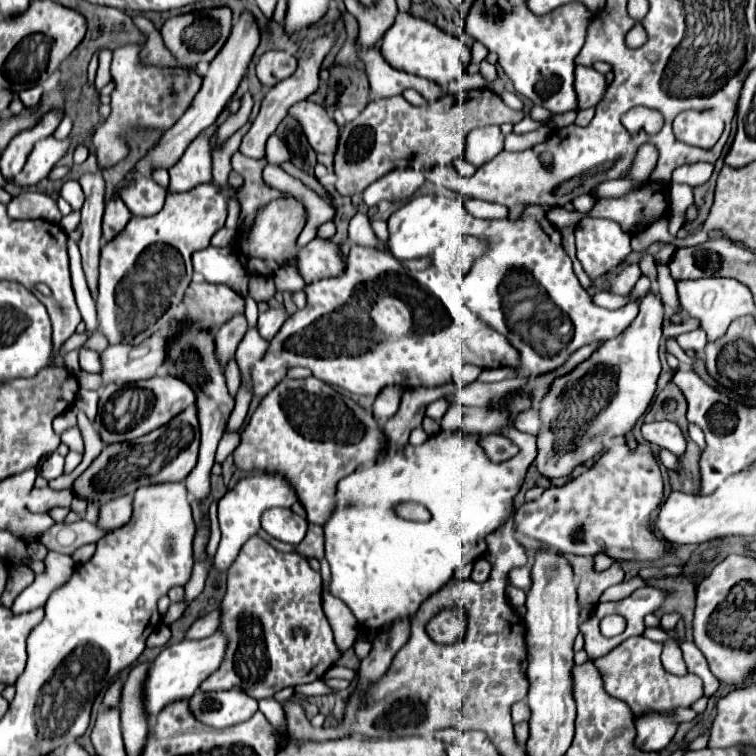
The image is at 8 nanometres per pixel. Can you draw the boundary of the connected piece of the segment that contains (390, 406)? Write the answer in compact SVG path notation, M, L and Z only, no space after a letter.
M385 388L377 398L375 398L375 404L373 404L373 416L377 420L387 420L389 416L393 416L399 408L399 400L401 400L401 394L403 390L401 388Z

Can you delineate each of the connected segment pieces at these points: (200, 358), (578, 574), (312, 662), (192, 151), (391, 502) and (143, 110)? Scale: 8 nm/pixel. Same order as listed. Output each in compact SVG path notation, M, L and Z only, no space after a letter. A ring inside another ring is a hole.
M173 320L173 322L181 324L181 332L173 336L167 344L167 358L161 366L161 374L177 376L179 380L185 380L185 384L189 384L197 396L195 408L197 408L197 418L199 418L199 428L201 428L199 462L195 470L185 478L185 486L195 498L203 500L209 494L209 474L211 474L211 466L215 464L215 450L227 426L227 418L235 406L235 398L227 390L223 366L217 360L213 334L209 330L197 328L197 324L193 324L191 320Z
M567 556L574 571L574 576L579 582L579 604L583 608L595 608L595 604L599 603L599 596L605 588L623 582L625 572L621 570L621 566L615 562L611 568L603 570L603 572L593 572L593 568L586 568L586 559L590 557L584 556Z
M251 536L251 540L245 542L245 546L241 548L237 560L233 562L233 566L227 572L227 592L225 592L225 596L221 600L221 606L219 606L219 610L221 610L219 630L227 638L225 658L221 662L221 666L217 668L217 672L213 672L207 680L203 680L201 690L203 692L213 692L213 690L241 690L241 692L249 694L251 698L259 700L259 698L273 698L279 690L283 690L287 686L299 686L299 684L307 684L307 682L313 682L313 680L323 678L323 674L337 662L339 650L337 650L337 646L333 642L333 628L331 628L331 624L329 624L329 620L327 620L327 616L325 616L325 612L321 608L321 592L323 592L323 588L321 588L321 574L315 572L301 554L297 554L297 552L279 552L269 542L265 542L261 536ZM297 630L303 630L305 636L299 638L295 634Z
M227 106L219 115L219 120L205 130L197 140L193 140L193 144L189 144L189 148L185 150L183 158L169 168L169 194L177 194L177 192L187 192L191 188L195 188L197 184L203 184L207 180L211 180L211 148L209 148L209 138L229 117Z
M505 428L501 432L501 436L507 436L509 440L513 440L521 452L517 456L513 456L511 460L505 460L505 462L491 462L483 448L479 446L479 436L463 436L461 432L453 432L453 430L441 430L439 434L431 436L427 442L423 442L421 446L407 446L405 452L397 452L397 454L389 454L387 458L383 458L381 462L377 462L373 468L361 468L361 470L355 470L353 474L349 474L347 478L343 478L337 486L337 500L335 500L335 510L331 514L331 518L325 522L325 558L331 566L331 582L327 586L329 594L343 600L347 604L347 608L353 612L353 616L357 618L359 626L369 632L369 634L377 634L381 632L381 628L385 628L385 624L389 624L389 620L397 620L397 616L411 616L417 612L417 608L421 606L421 602L437 592L443 584L447 584L455 570L461 568L463 564L467 562L473 562L481 556L485 556L485 550L487 550L487 544L483 542L485 536L489 532L493 532L497 526L503 524L503 520L513 512L513 496L519 492L521 484L523 484L523 478L525 478L525 472L527 468L533 464L535 456L537 456L537 444L535 444L535 438L529 436L529 434L523 434L519 432L517 428ZM399 502L421 502L427 506L427 510L431 512L431 520L429 522L409 522L409 520L403 520L399 518L395 512L393 512L393 506L399 504Z
M123 44L113 50L111 60L111 78L115 82L115 90L111 94L111 116L103 126L99 126L93 134L93 144L97 150L99 170L105 166L117 164L127 154L125 142L121 142L121 134L129 126L143 126L143 128L161 128L169 130L191 106L193 98L197 96L203 78L193 70L183 68L163 68L163 66L149 66L141 60L141 44Z

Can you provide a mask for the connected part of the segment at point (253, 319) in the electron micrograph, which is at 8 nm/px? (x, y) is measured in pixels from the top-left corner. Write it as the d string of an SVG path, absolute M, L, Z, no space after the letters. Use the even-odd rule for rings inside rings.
M248 295L244 297L245 299L245 312L244 316L247 319L248 326L253 327L257 325L258 320L258 307L257 303Z

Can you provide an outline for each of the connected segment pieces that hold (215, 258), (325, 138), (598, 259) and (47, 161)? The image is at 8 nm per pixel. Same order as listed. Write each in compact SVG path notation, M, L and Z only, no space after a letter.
M209 246L205 250L197 250L193 254L193 268L209 284L225 284L241 296L247 294L249 274L237 260L233 248Z
M301 100L289 108L287 116L293 116L297 120L313 146L315 152L323 154L333 154L337 148L337 138L339 138L339 128L333 122L333 118L325 112L323 106L311 102L311 100Z
M585 218L575 228L577 258L589 276L603 276L631 252L631 234L617 222Z
M47 136L39 140L31 150L25 168L21 170L21 174L15 176L13 182L21 186L31 186L47 178L49 170L67 154L69 146L71 146L71 136L67 136L65 140L57 140L55 136Z

